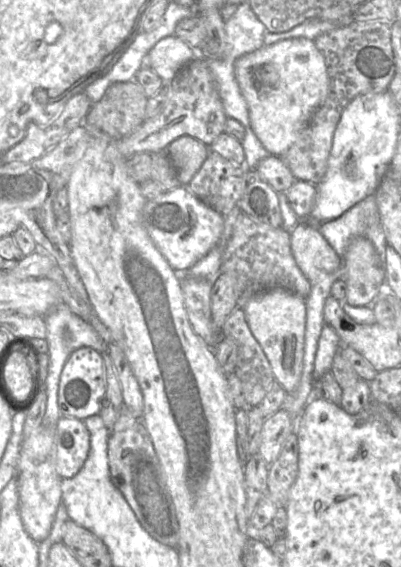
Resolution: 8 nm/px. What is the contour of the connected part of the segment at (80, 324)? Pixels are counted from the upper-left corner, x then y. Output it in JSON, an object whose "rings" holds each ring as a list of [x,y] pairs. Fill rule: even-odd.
{"rings":[[[63,302],[59,303],[44,315],[46,325],[46,340],[48,343],[48,373],[45,381],[45,391],[47,394],[46,411],[43,417],[42,426],[52,428],[55,433],[55,426],[61,417],[58,407],[58,388],[62,369],[71,352],[81,347],[91,347],[100,353],[107,351],[107,344],[96,332],[92,325],[73,313]]]}

